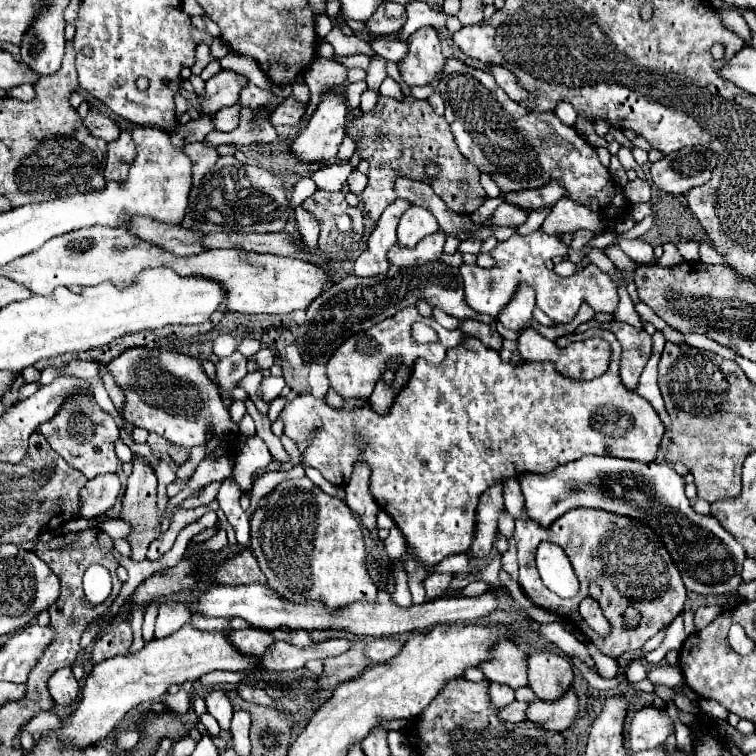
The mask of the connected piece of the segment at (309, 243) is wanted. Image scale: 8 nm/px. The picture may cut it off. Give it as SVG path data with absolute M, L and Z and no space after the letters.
M300 206L294 210L294 216L296 216L296 226L298 226L302 246L310 252L316 252L318 250L318 232L320 232L316 218Z

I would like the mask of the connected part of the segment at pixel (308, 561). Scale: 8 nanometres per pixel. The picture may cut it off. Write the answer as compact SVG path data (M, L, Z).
M296 478L280 482L266 496L266 502L268 502L266 508L258 506L256 512L250 516L250 548L258 560L260 570L268 578L272 590L276 590L280 596L286 596L286 600L292 602L316 600L332 610L348 608L352 602L360 600L374 604L378 590L366 570L362 526L358 524L352 510L342 500L328 496L320 488L312 490L312 482L308 478Z

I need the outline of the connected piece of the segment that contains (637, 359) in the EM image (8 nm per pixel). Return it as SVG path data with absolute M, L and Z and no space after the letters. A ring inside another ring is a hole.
M594 319L582 323L577 327L575 333L583 333L591 327L601 327L614 332L618 342L622 344L622 360L620 360L620 380L628 390L636 390L638 378L642 368L646 366L650 354L652 354L652 338L644 330L636 330L630 324L624 322L610 322L610 324L599 324Z

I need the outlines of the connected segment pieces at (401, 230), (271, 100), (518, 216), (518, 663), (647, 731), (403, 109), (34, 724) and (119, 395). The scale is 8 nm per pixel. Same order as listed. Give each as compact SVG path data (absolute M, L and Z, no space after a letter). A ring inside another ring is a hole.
M410 206L398 224L398 244L412 248L414 244L418 244L424 236L438 232L440 226L434 218L434 214L422 206Z
M248 82L240 90L240 102L244 106L248 106L248 108L260 108L260 106L266 106L266 104L278 106L278 104L284 102L284 98L276 96L272 90L262 90L262 88L258 88L258 86L254 86L254 84Z
M502 202L496 212L492 214L492 224L494 226L520 226L528 218L528 212L524 208L518 208L510 202Z
M498 640L494 650L490 650L490 658L480 662L478 668L490 682L508 684L510 688L528 686L526 654L510 640Z
M648 706L648 708L638 710L632 716L630 732L628 732L628 746L632 750L646 750L646 748L662 746L670 732L674 732L670 716Z
M406 96L404 100L396 98L378 98L376 108L370 114L362 114L352 126L348 126L348 134L352 140L362 140L362 158L370 162L368 170L368 186L360 194L360 200L364 202L364 210L368 216L378 222L384 208L394 202L394 180L398 178L396 170L402 170L402 176L410 180L422 180L432 186L432 190L444 200L444 204L458 212L458 214L472 214L482 206L486 200L486 192L480 186L480 170L476 164L470 164L466 156L458 152L456 140L444 120L444 116L438 116L432 106L426 100L416 100L412 96ZM432 160L440 166L440 176L436 180L430 180L424 172L424 162ZM458 180L468 180L470 188L468 192L458 190Z
M40 710L30 722L26 722L22 728L20 728L20 732L18 732L18 740L20 740L20 736L22 734L26 734L26 732L30 732L32 736L40 736L40 732L44 732L44 730L52 730L52 728L58 728L60 726L60 718L52 712L52 710Z
M100 362L100 376L102 376L102 380L104 380L106 392L110 394L110 400L112 400L112 402L114 402L114 406L116 406L116 412L118 412L118 414L120 414L120 418L122 418L122 408L124 408L126 398L124 398L122 388L116 384L114 376L110 376L110 372L106 370L106 362Z

